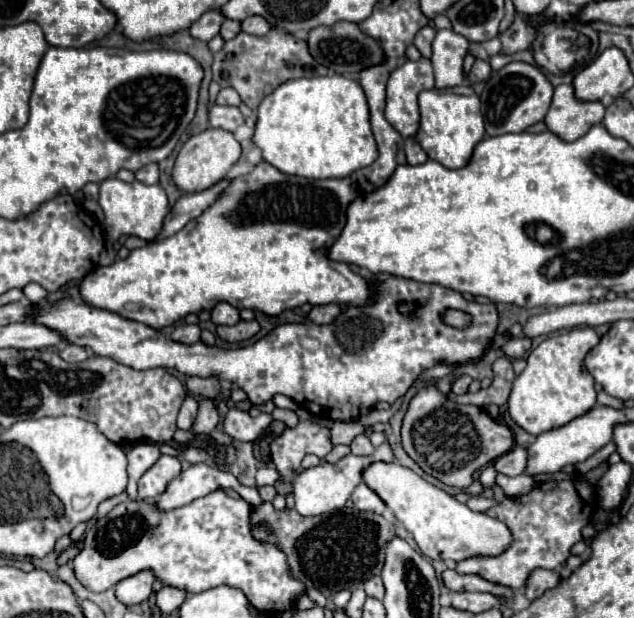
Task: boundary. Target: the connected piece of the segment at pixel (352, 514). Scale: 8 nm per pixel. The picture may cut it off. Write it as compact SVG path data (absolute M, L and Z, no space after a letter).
M263 503L253 509L251 523L253 535L259 541L273 541L283 547L289 557L293 577L305 581L307 589L315 587L323 595L333 595L379 575L385 559L385 543L395 535L389 521L381 515L359 511L355 507L343 507L317 517L303 517L295 509L277 511L271 503Z

